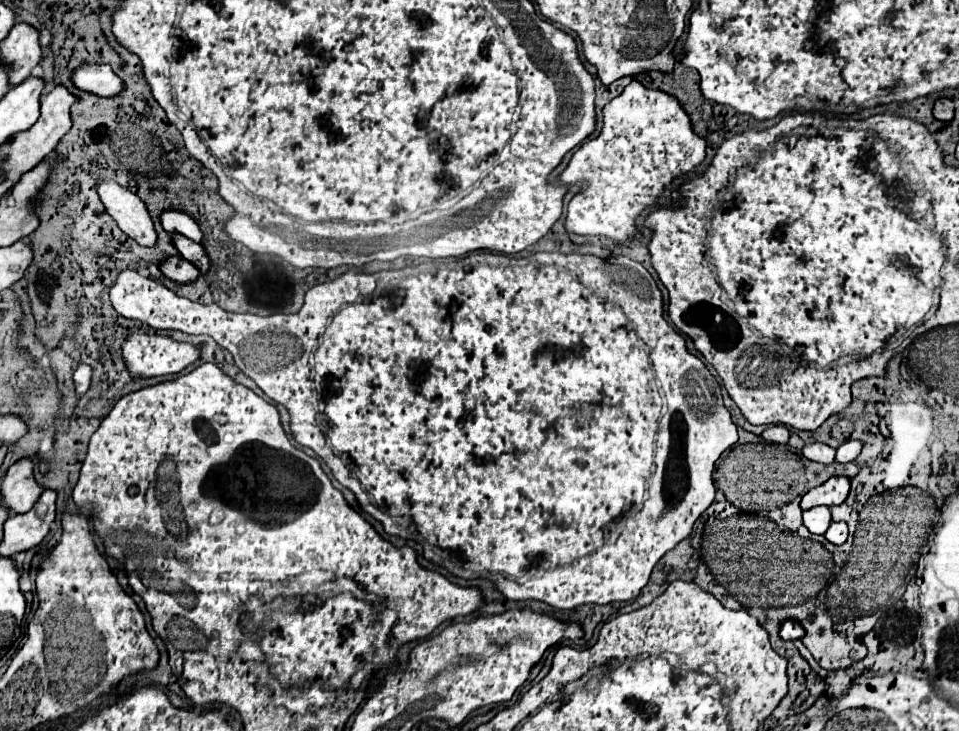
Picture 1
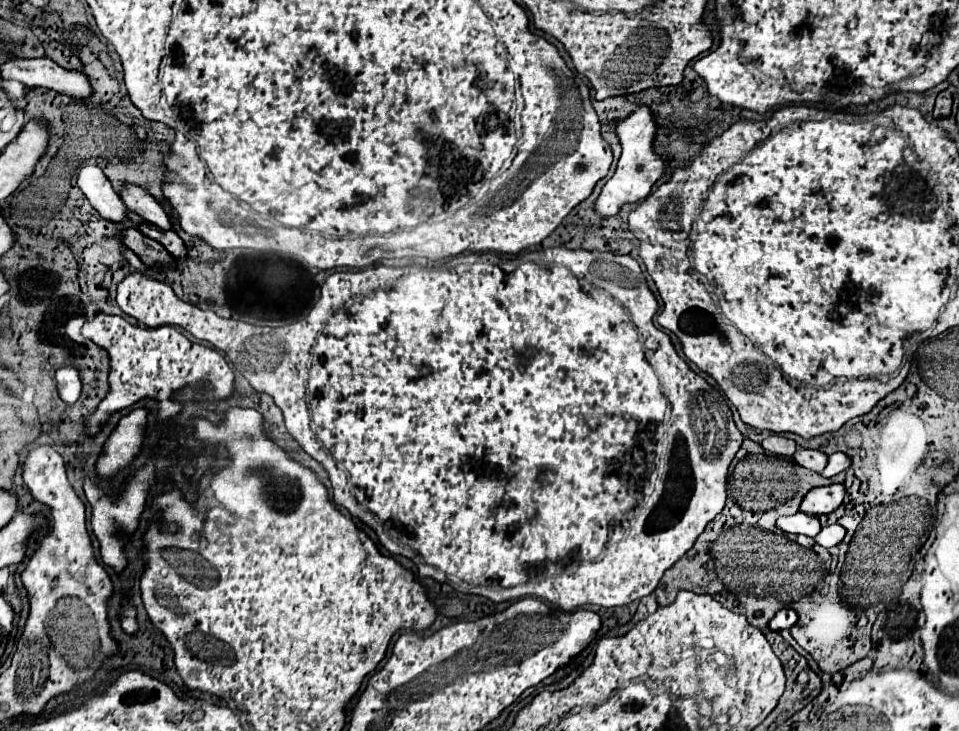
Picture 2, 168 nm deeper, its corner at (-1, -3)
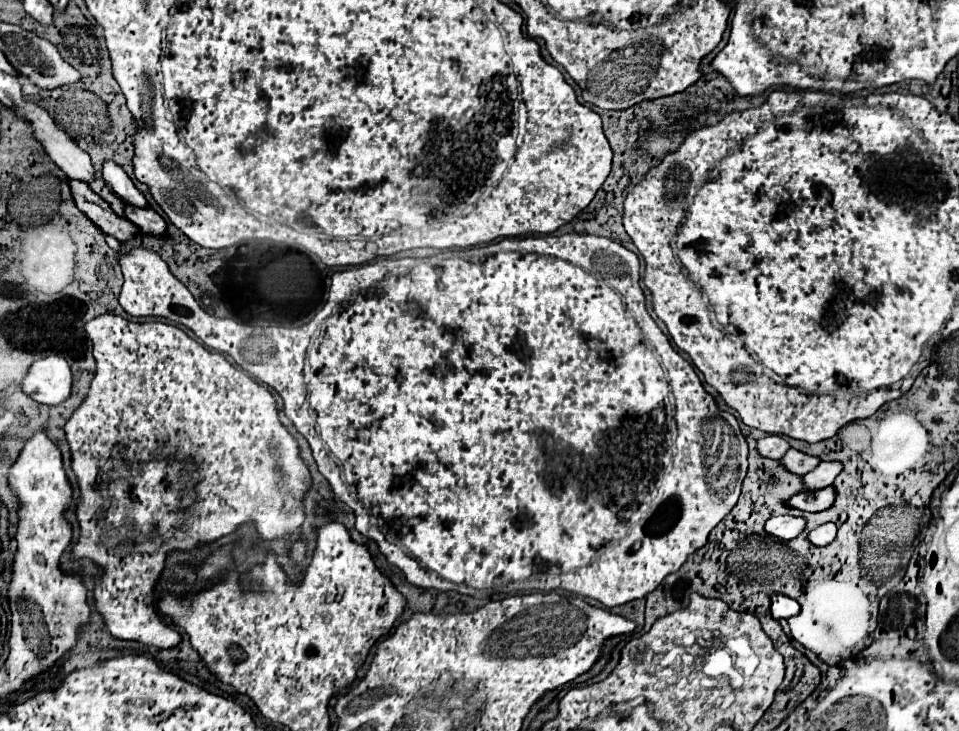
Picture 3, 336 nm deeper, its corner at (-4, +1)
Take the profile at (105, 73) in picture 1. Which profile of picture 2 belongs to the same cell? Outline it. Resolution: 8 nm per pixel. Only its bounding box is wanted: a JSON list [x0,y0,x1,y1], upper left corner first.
[1,58,91,98]

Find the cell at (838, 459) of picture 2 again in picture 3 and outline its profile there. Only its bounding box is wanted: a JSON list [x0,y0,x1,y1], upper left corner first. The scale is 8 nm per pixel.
[804,460,842,490]

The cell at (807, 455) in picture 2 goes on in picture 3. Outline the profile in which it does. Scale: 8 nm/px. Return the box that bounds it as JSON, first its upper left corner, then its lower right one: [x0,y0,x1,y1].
[780,448,820,476]

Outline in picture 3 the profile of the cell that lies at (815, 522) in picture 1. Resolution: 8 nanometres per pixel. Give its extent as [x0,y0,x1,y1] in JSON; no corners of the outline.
[766,516,806,542]

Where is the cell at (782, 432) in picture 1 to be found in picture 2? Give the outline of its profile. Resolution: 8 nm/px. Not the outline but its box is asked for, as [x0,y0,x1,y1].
[761,434,797,458]

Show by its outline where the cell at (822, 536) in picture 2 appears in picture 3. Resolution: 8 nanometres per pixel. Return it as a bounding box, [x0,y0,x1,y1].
[808,522,838,546]

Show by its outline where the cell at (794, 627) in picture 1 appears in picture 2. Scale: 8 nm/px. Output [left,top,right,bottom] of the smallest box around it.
[769,608,797,632]

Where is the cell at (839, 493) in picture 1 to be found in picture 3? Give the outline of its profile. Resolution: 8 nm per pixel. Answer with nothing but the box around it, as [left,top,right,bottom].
[788,486,836,512]

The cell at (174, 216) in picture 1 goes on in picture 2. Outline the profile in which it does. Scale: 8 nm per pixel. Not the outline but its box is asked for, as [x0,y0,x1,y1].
[119,184,173,230]

